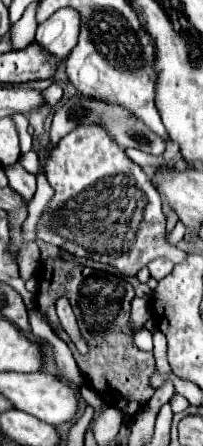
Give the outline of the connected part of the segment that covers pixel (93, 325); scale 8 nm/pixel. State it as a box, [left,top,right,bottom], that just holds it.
[48,260,154,422]

